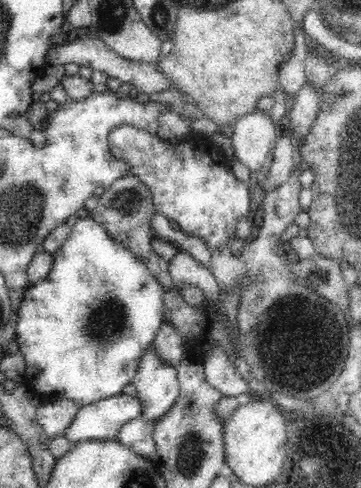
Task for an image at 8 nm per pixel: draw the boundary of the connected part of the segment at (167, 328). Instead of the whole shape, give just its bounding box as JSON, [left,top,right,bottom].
[153,321,187,367]

